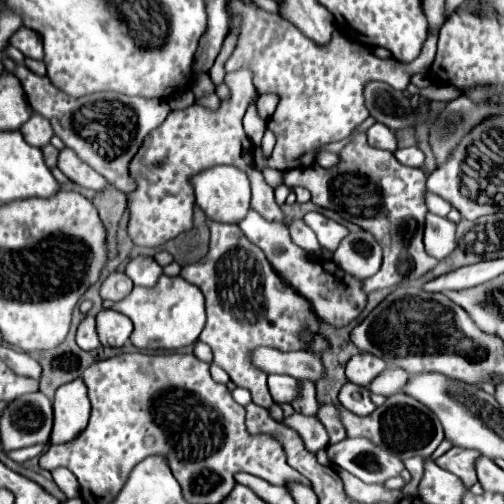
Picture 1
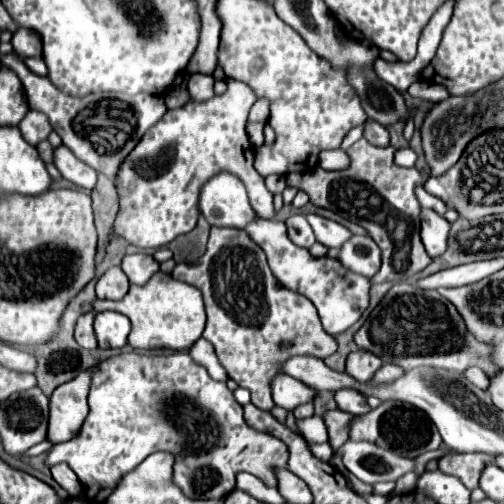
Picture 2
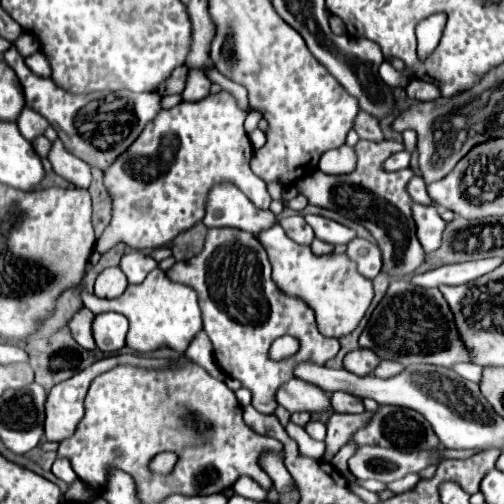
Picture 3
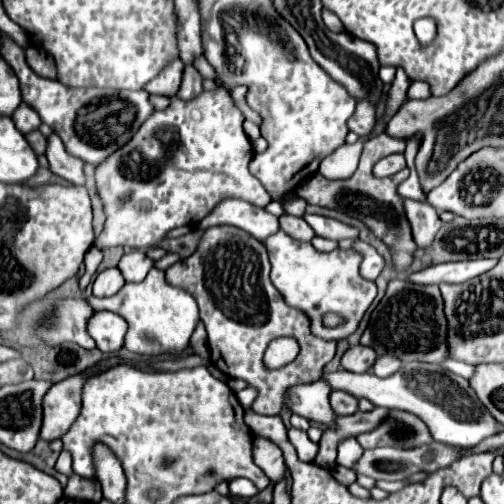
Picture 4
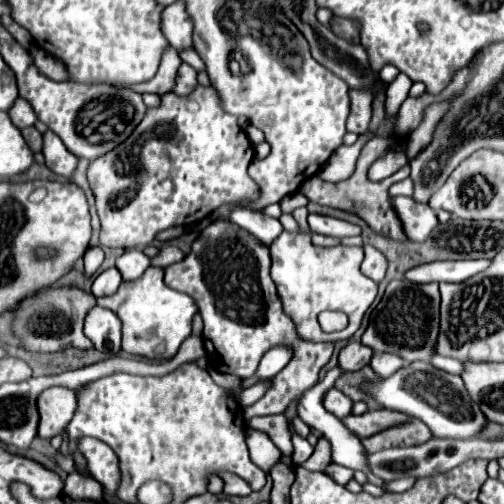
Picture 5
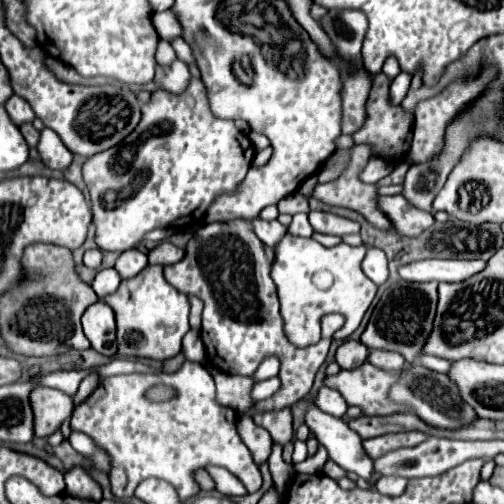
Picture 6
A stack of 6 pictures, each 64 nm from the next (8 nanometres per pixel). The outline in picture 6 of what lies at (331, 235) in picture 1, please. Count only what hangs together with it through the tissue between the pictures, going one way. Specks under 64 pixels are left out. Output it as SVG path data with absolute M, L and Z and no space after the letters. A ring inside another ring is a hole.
M310 212L310 224L314 232L320 234L334 234L334 236L346 236L346 234L358 234L360 224L334 216L330 212Z

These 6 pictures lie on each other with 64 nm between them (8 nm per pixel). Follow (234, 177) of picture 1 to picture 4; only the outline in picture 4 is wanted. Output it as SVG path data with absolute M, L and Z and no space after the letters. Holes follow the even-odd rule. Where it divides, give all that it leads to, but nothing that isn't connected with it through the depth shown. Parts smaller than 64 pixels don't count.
M222 198L198 226L206 230L212 226L222 226L222 224L236 226L252 234L256 240L266 240L272 232L280 228L276 216L240 198Z

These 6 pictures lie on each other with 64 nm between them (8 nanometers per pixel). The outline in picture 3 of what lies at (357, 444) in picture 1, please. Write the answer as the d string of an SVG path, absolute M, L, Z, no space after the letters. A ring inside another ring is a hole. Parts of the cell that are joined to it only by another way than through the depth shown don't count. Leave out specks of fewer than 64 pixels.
M356 446L356 452L348 460L348 468L358 480L380 480L388 484L438 462L436 450L400 452L382 446Z

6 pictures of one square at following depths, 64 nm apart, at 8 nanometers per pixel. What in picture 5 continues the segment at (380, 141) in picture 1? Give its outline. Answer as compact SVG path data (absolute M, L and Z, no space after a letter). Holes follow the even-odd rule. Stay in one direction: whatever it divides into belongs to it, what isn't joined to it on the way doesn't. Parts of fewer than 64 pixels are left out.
M352 92L352 108L346 122L346 130L354 134L364 134L372 120L372 92Z

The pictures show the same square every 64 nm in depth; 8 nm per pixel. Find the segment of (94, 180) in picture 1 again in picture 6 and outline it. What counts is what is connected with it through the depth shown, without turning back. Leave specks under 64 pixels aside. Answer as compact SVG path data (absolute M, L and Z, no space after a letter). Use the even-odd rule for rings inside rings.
M48 128L42 130L38 152L42 156L42 162L48 168L60 170L60 172L64 172L72 164L72 160L74 160L74 154L68 152L68 148L62 144L60 136L56 136L56 132L52 132Z

